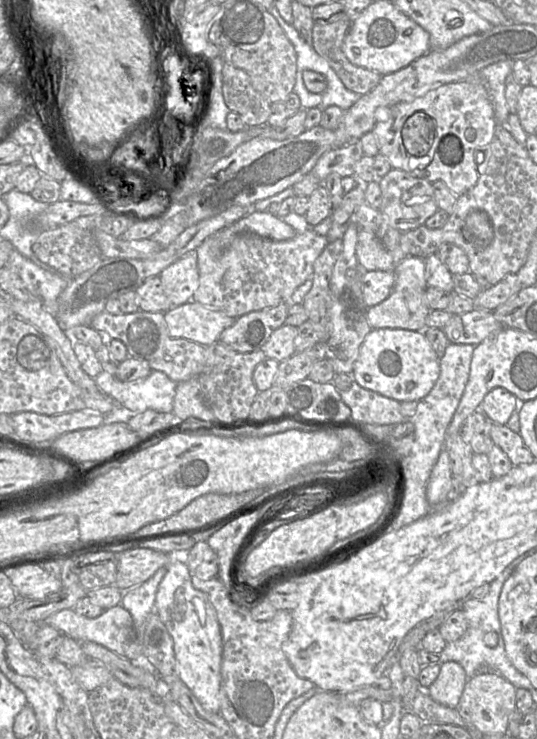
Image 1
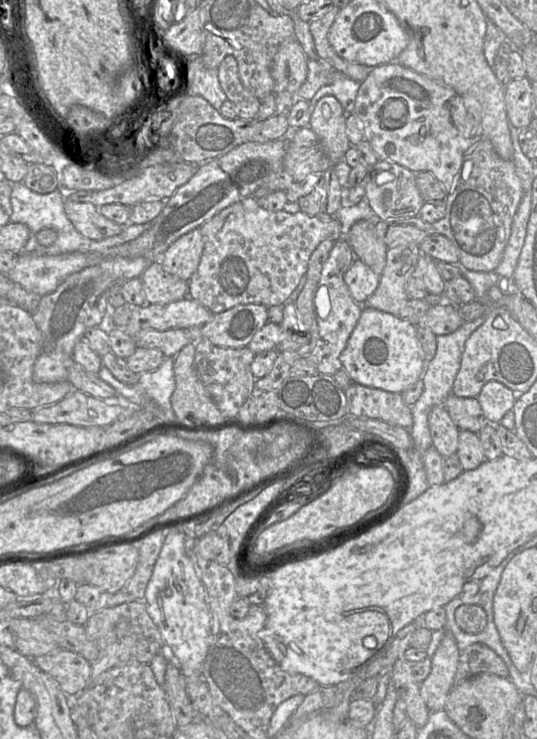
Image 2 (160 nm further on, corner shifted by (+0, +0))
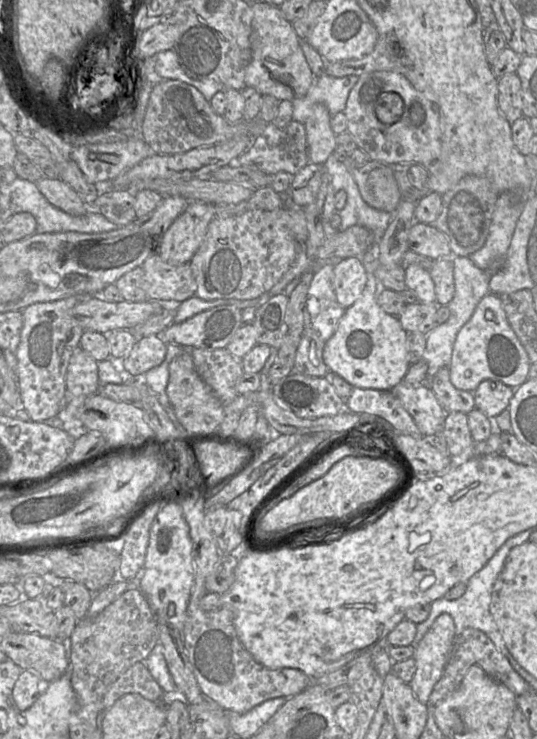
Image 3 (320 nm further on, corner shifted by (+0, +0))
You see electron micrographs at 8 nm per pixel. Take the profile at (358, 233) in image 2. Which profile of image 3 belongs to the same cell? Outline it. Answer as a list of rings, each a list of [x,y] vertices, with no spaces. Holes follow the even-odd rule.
[[[371,249],[362,256],[367,272],[367,283],[360,298],[345,310],[338,322],[334,334],[326,342],[323,350],[323,360],[331,374],[337,374],[352,385],[353,388],[391,390],[403,381],[410,366],[408,361],[406,330],[400,324],[398,317],[386,313],[376,301],[378,281],[374,275],[379,264],[376,251]]]

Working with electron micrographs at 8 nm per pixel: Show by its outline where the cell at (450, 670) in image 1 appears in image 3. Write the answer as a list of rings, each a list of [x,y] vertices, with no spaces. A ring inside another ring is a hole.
[[[442,613],[415,646],[413,658],[416,672],[409,685],[415,697],[423,704],[428,703],[435,684],[443,674],[455,637],[452,617]]]

